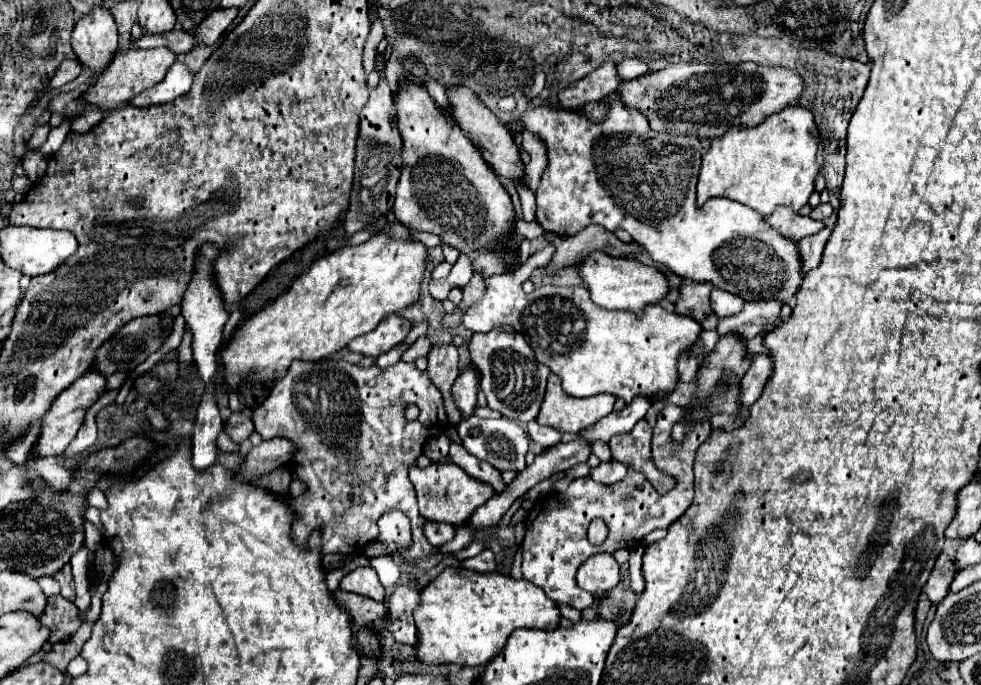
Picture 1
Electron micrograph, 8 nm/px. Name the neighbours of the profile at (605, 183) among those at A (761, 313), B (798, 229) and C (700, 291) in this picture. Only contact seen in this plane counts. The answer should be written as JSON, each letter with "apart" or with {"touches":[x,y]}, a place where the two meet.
{"A":{"touches":[767,299]},"B":{"touches":[779,232]},"C":{"touches":[700,281]}}

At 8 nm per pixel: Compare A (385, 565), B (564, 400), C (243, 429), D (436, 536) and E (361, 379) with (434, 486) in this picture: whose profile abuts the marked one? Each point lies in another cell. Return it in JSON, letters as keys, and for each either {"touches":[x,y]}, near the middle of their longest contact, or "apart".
{"A":"apart","B":"apart","C":"apart","D":{"touches":[442,522]},"E":{"touches":[415,493]}}

